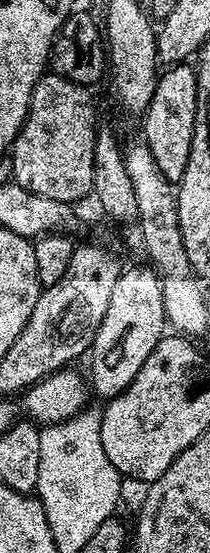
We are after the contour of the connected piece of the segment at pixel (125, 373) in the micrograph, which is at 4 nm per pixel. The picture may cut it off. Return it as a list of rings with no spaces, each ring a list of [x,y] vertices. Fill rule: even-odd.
[[[127,266],[118,276],[116,286],[112,288],[112,301],[108,301],[108,313],[104,313],[104,321],[100,321],[100,329],[88,352],[88,360],[90,359],[89,386],[92,388],[93,394],[95,391],[96,394],[103,395],[103,400],[106,401],[113,399],[124,389],[128,389],[128,385],[132,385],[136,373],[140,373],[140,365],[144,365],[144,361],[148,361],[148,353],[152,353],[152,349],[156,349],[156,345],[168,327],[164,313],[162,280],[149,266],[146,267]]]

